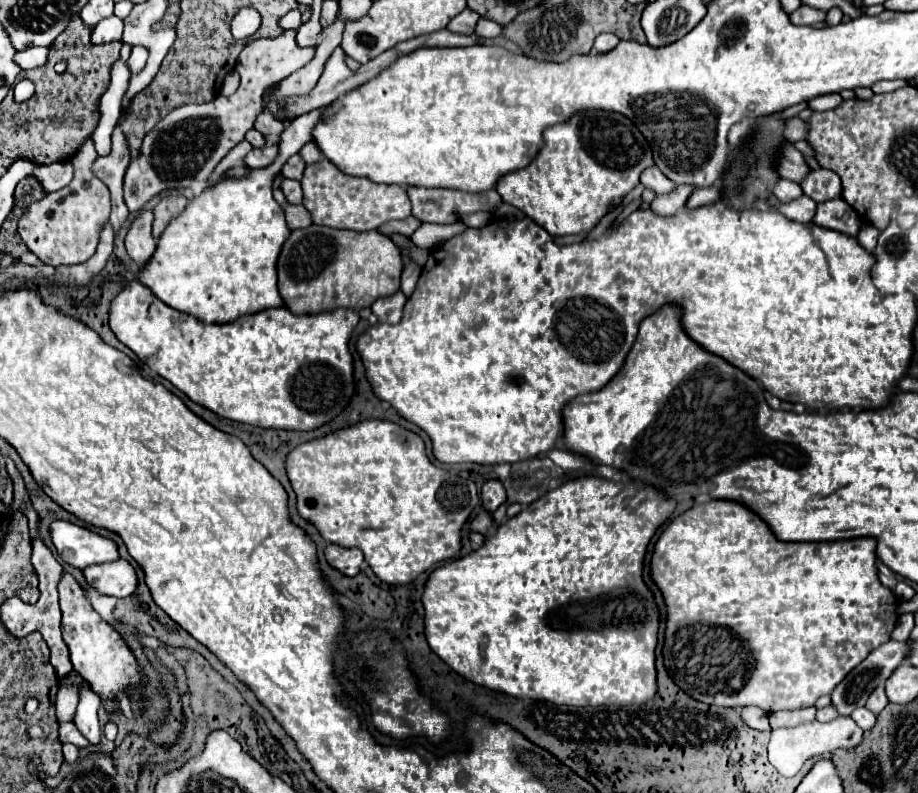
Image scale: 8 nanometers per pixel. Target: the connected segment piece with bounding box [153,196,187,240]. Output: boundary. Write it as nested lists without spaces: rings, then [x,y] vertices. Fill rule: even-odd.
[[[165,196],[161,198],[161,202],[155,208],[155,222],[153,222],[153,236],[155,240],[159,240],[161,232],[169,226],[169,222],[173,218],[177,218],[187,206],[185,196]]]

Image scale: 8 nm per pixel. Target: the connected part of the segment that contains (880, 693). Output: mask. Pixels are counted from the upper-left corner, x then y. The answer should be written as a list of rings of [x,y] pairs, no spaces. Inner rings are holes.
[[[879,686],[879,688],[875,688],[875,692],[869,696],[869,700],[867,700],[865,706],[867,706],[873,714],[879,714],[887,704],[889,704],[889,700],[887,700],[887,696],[885,696],[885,688]]]

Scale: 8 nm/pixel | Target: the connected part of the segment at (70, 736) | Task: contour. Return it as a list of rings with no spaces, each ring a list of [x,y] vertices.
[[[63,722],[59,726],[59,736],[61,736],[63,742],[71,742],[71,744],[75,744],[79,748],[85,748],[89,744],[87,738],[83,738],[83,734],[77,730],[77,726],[73,722]]]

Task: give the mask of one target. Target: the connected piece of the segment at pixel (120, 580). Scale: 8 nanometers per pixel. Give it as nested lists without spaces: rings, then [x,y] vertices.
[[[115,560],[107,564],[95,564],[91,568],[83,570],[89,586],[97,588],[105,596],[115,596],[115,598],[127,598],[131,596],[137,586],[137,572],[127,560]]]

